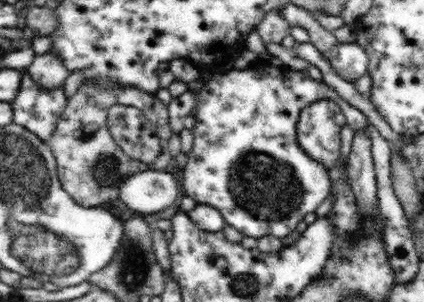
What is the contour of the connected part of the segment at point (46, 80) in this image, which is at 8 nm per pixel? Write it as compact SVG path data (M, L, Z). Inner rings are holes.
M51 51L35 55L27 69L31 78L46 90L63 86L70 73L65 68L64 62Z

